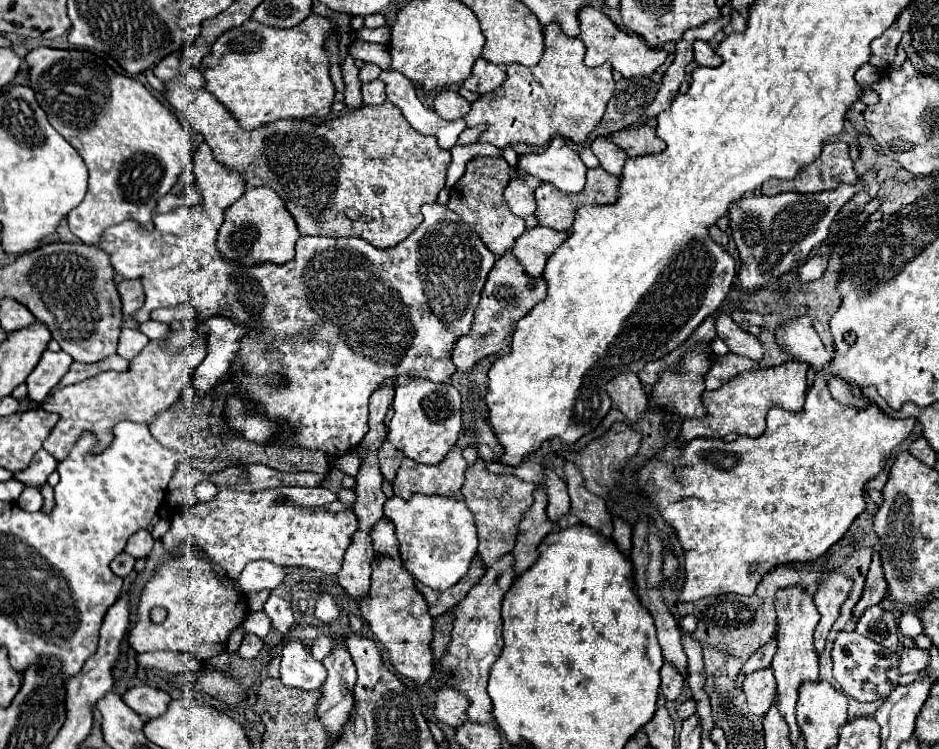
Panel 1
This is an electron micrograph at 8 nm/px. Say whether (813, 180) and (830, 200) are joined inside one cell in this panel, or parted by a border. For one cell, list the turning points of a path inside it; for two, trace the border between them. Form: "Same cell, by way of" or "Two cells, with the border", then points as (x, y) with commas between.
Two cells, with the border (763, 194), (775, 196), (789, 191), (799, 193), (832, 191), (838, 189), (842, 184), (855, 184), (860, 178)

